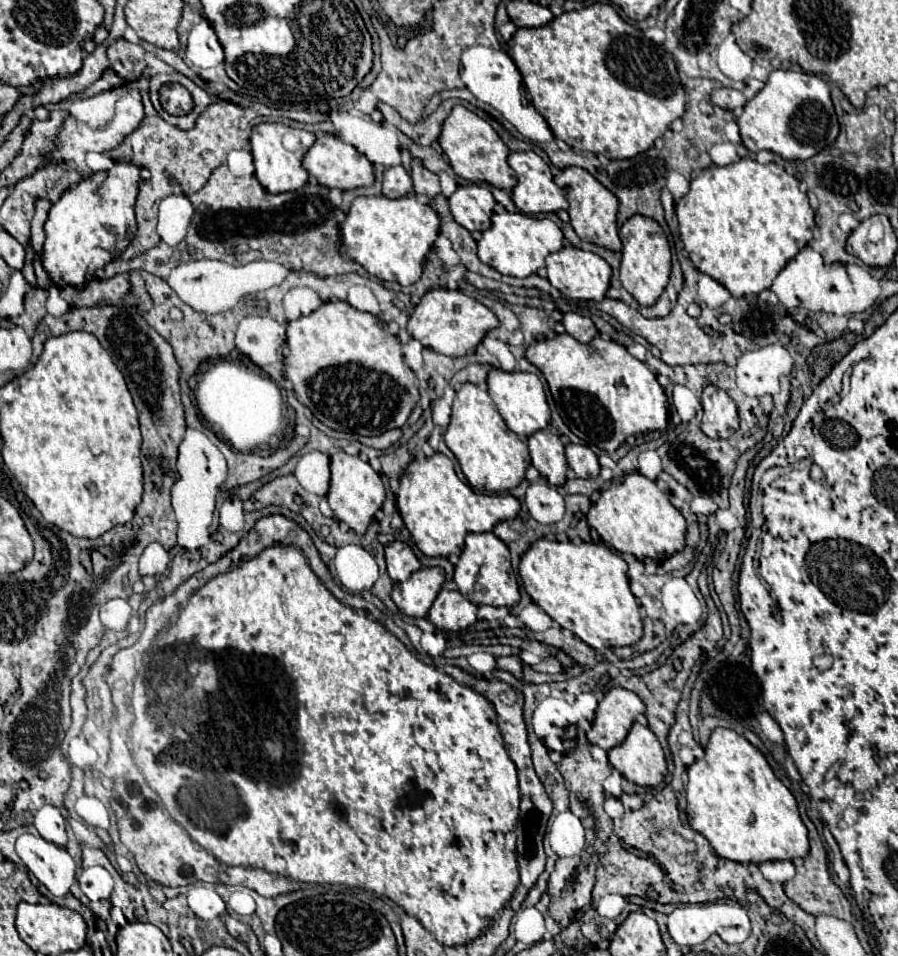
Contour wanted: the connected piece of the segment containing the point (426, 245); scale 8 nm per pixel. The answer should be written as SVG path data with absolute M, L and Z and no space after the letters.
M414 191L408 193L408 197L398 197L398 199L388 199L384 195L356 197L348 211L346 221L340 225L340 237L348 245L350 259L358 261L370 275L376 275L380 281L398 281L404 287L420 279L426 257L432 251L432 245L436 243L438 231L440 231L440 217L436 217L432 205L420 203Z

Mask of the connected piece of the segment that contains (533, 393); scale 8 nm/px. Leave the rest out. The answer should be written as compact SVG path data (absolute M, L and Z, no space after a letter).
M492 369L488 373L488 393L494 399L502 419L506 421L508 429L512 429L518 437L526 439L534 431L544 429L550 423L550 409L546 403L546 393L542 387L542 381L534 373L522 373L522 371L502 371L502 369Z

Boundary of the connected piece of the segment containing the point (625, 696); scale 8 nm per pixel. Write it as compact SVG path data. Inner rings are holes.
M612 687L598 703L596 717L586 737L592 745L608 751L624 741L636 715L640 713L644 713L644 703L636 693L626 691L624 687Z

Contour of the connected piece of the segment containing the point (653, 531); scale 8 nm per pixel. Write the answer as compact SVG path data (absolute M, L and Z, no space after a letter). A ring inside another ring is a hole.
M636 471L628 473L622 483L612 483L600 493L600 499L588 511L588 525L600 533L606 545L620 553L632 553L638 559L672 555L686 545L686 521L682 513L654 481Z

